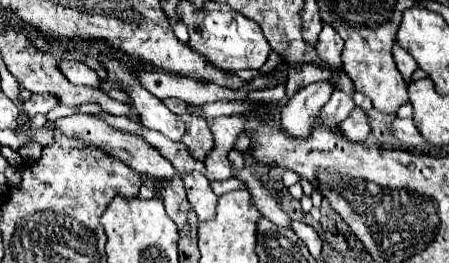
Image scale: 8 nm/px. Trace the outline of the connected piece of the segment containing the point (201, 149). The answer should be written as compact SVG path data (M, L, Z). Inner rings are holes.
M167 99L163 103L171 111L175 111L175 115L179 115L183 119L183 123L187 123L187 135L181 139L181 143L185 143L189 147L189 151L195 159L203 161L213 149L213 135L211 135L207 121L203 117L191 115L181 99Z

